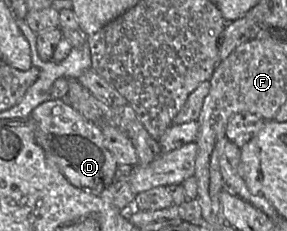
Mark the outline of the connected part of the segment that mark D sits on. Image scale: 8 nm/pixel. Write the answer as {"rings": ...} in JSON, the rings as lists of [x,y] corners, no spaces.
{"rings":[[[49,99],[37,106],[30,117],[35,122],[37,144],[73,186],[101,192],[115,181],[119,166],[104,145],[101,128],[82,116],[65,99]]]}

